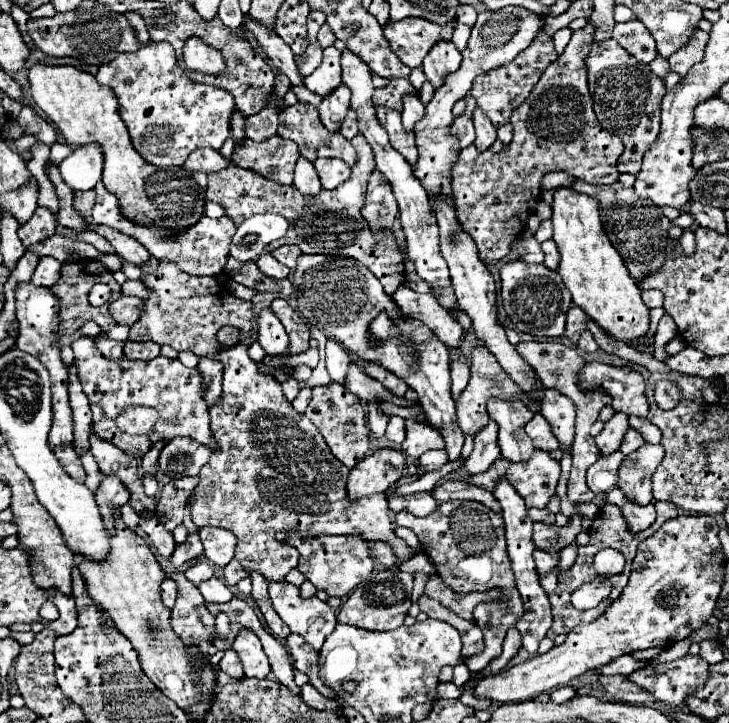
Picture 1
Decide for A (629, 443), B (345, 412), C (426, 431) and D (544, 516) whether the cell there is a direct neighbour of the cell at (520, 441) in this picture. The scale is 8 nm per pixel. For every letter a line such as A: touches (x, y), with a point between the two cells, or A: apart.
A: apart
B: apart
C: apart
D: apart

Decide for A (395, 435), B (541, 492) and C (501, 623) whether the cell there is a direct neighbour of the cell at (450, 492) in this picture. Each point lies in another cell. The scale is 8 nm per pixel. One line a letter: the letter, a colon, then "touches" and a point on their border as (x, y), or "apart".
A: apart
B: touches (479, 485)
C: touches (474, 500)

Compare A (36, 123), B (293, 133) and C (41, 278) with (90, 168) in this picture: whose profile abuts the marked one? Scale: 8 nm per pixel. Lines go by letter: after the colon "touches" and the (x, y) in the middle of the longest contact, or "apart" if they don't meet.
A: apart
B: apart
C: apart

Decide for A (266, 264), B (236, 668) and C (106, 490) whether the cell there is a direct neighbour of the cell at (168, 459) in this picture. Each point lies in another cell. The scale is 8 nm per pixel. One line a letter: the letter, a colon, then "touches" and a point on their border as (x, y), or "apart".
A: apart
B: apart
C: apart

